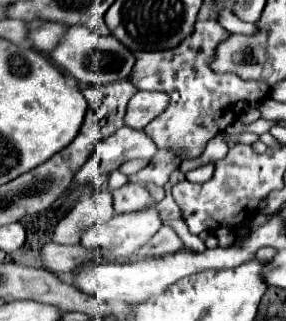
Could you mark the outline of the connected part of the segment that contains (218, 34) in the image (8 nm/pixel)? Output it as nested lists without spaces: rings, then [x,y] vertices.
[[[209,17],[195,23],[195,33],[187,37],[179,47],[167,51],[135,51],[135,65],[129,73],[129,81],[143,91],[163,91],[169,95],[171,103],[163,115],[151,121],[143,131],[155,141],[159,149],[181,151],[187,159],[203,153],[203,129],[225,131],[233,121],[241,117],[247,107],[257,105],[265,95],[269,95],[267,83],[239,79],[231,73],[211,71],[211,59],[215,57],[215,47],[223,43],[231,33],[221,27],[219,19]]]

